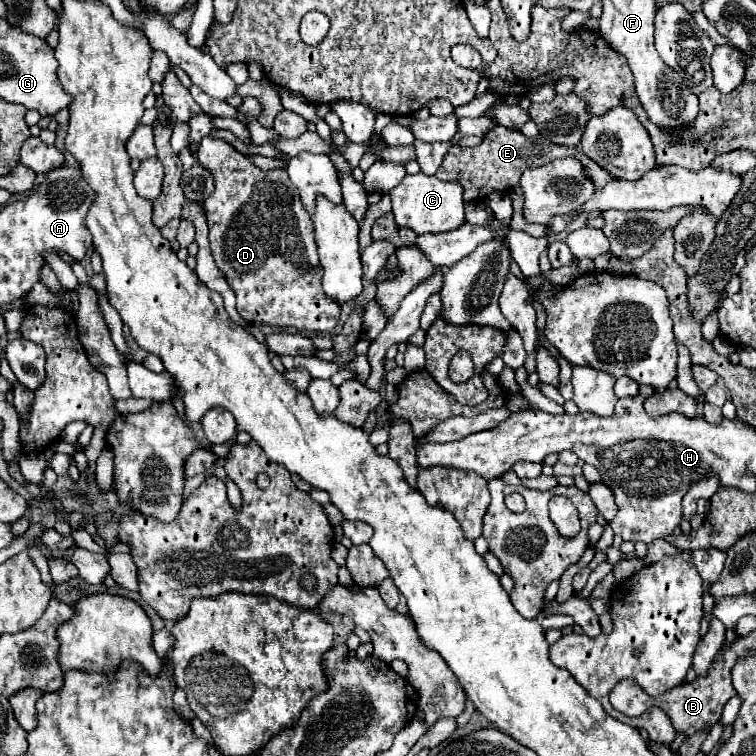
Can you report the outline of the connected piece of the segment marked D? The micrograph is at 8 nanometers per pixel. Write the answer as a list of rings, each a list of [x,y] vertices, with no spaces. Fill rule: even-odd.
[[[214,136],[202,138],[198,162],[214,176],[214,192],[204,200],[204,214],[210,226],[210,250],[216,266],[224,272],[236,294],[238,314],[250,324],[296,328],[298,332],[334,332],[340,320],[340,306],[322,290],[322,266],[318,262],[314,228],[286,170],[276,168],[264,172],[232,144]]]

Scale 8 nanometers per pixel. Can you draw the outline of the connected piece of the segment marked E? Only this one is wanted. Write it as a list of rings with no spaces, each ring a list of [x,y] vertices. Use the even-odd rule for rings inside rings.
[[[496,126],[492,128],[482,144],[474,146],[474,148],[464,148],[464,146],[452,146],[446,154],[446,158],[442,160],[442,166],[438,168],[436,176],[440,180],[452,180],[452,182],[460,182],[464,188],[464,200],[472,202],[472,200],[480,200],[486,198],[490,192],[508,192],[510,188],[514,188],[522,176],[522,172],[526,168],[532,166],[544,166],[548,162],[552,162],[554,158],[564,158],[564,156],[576,156],[582,166],[586,168],[586,174],[592,178],[594,184],[598,184],[596,188],[600,190],[606,182],[614,180],[606,170],[602,170],[598,164],[594,164],[590,158],[586,158],[586,154],[578,152],[576,148],[566,148],[566,146],[556,146],[550,140],[538,136],[538,138],[526,138],[522,136],[518,130],[510,130],[506,126]]]

